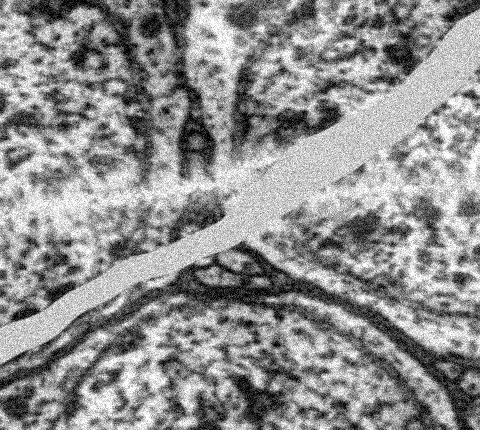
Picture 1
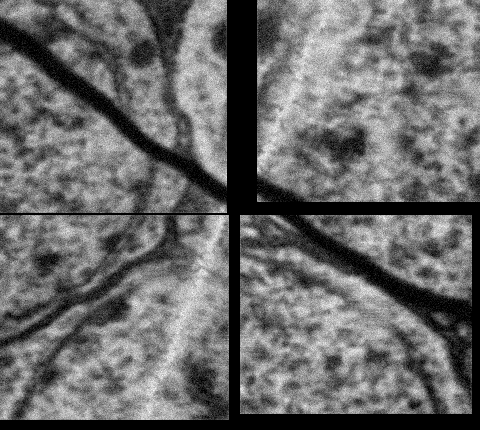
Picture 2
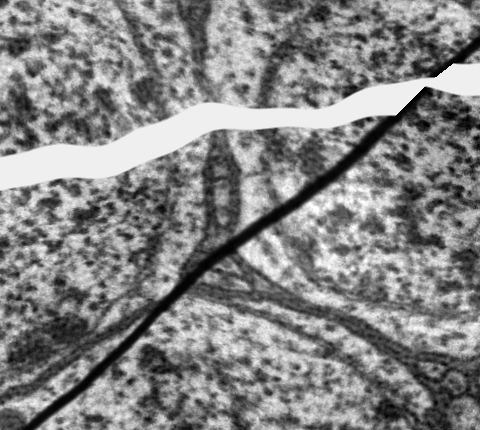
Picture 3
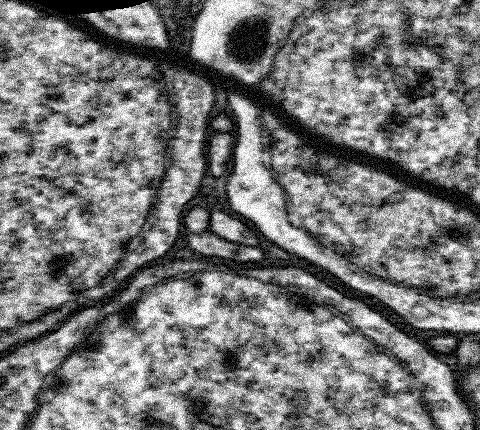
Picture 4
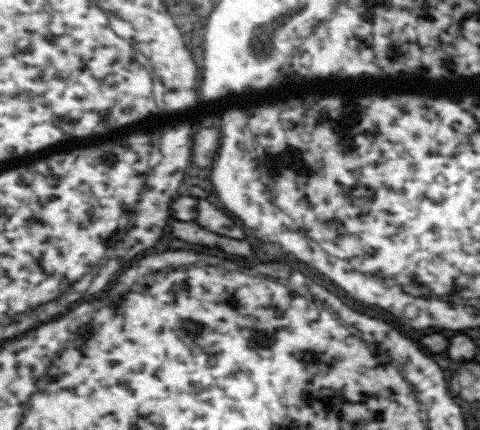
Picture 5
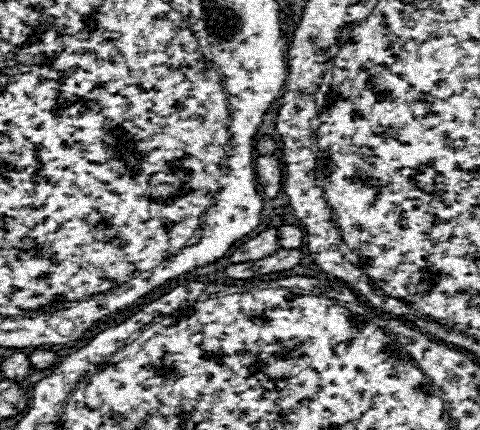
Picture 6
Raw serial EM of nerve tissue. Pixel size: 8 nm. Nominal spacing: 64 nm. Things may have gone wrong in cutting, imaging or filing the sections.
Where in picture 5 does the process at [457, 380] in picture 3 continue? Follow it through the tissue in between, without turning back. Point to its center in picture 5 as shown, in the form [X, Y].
[462, 347]

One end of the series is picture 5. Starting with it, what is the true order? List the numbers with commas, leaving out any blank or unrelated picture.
5, 6, 4, 2, 1, 3

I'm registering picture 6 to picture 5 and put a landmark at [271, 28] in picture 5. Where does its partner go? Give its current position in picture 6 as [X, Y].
[212, 7]

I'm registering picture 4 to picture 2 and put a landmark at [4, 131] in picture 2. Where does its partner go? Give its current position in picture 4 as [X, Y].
[15, 131]

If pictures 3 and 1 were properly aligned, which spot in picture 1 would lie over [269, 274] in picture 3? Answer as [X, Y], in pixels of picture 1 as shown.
[289, 271]

